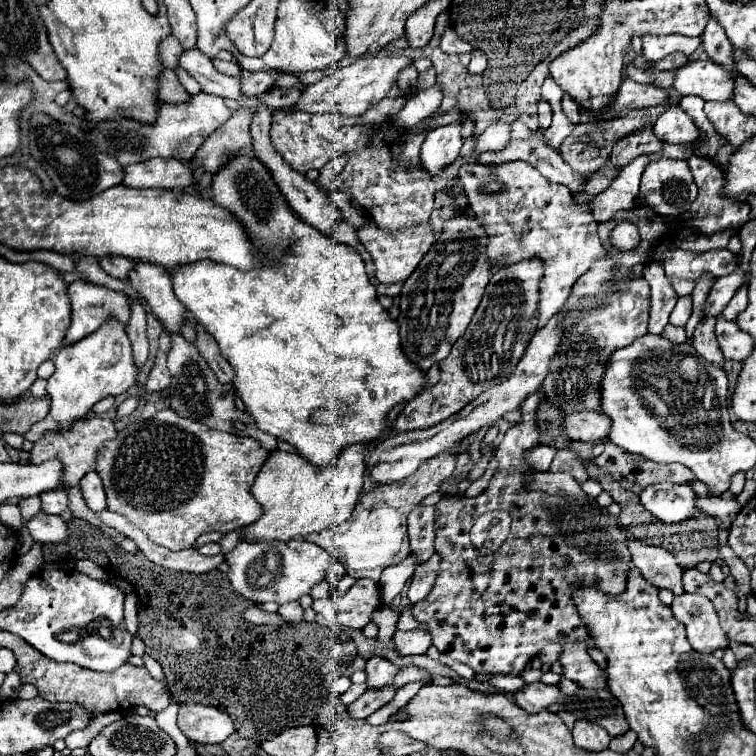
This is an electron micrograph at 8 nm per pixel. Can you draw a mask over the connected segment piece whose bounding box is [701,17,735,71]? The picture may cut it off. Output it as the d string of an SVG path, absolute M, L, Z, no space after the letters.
M715 17L709 19L709 23L705 27L705 35L701 35L701 39L703 39L703 47L707 49L711 61L717 61L725 67L733 67L733 71L735 71L733 55L731 55L731 43L729 43L723 27L719 25L719 21Z

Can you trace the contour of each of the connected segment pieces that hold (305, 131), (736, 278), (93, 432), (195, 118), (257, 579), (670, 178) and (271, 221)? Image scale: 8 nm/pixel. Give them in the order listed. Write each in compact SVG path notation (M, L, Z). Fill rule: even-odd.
M395 85L385 95L385 99L381 99L381 103L375 103L359 117L347 117L341 113L313 113L313 115L303 111L285 113L277 109L273 113L271 141L283 155L283 159L291 165L291 169L302 174L316 169L318 162L327 163L335 159L335 155L349 153L351 157L343 167L343 171L333 181L335 189L331 191L347 191L353 197L353 201L357 201L363 209L369 211L371 219L379 227L385 227L385 231L425 225L433 211L435 185L433 179L425 175L425 171L413 167L405 159L403 145L407 143L407 137L413 133L431 131L433 127L461 121L461 109L453 107L443 113L441 109L437 109L431 117L423 119L415 127L403 129L395 127L391 121L405 107L405 103L407 95Z
M737 267L731 275L725 275L715 281L713 289L707 295L705 303L705 317L717 317L725 309L725 305L731 301L731 297L737 293L739 287L745 285L745 271Z
M93 417L93 419L81 419L81 423L75 423L69 431L57 431L57 435L43 435L31 451L29 463L33 465L41 465L49 459L57 459L63 465L63 477L61 483L63 487L75 487L81 479L81 475L95 471L93 463L97 461L97 451L101 447L101 443L113 439L113 435L117 435L117 429L113 425L113 421L109 419L101 419L101 417Z
M199 93L199 95L191 95L189 103L181 103L181 105L163 103L159 107L159 117L153 125L145 125L133 119L103 121L103 127L97 127L89 133L89 141L97 143L99 151L113 155L123 167L151 157L177 157L189 161L195 157L201 143L229 117L231 117L231 109L225 105L221 97Z
M291 539L289 543L237 543L237 547L225 555L229 563L229 581L233 589L245 599L261 605L273 601L277 605L297 601L311 591L315 583L325 579L331 563L331 555L315 543L303 539Z
M659 159L647 165L643 177L641 177L641 193L639 201L641 205L651 207L659 215L677 217L689 211L691 203L697 199L697 185L693 181L691 169L687 161L675 161L675 159Z
M235 157L231 159L215 177L213 177L213 201L219 203L221 207L229 209L233 215L239 217L239 221L247 227L253 243L267 253L269 259L279 259L279 263L275 265L263 265L261 269L251 269L251 271L239 271L235 267L223 265L223 263L213 263L209 259L199 261L199 263L189 263L183 265L175 271L171 271L173 277L173 287L175 287L175 295L177 299L185 305L185 309L215 337L221 355L231 363L231 367L235 369L235 389L237 395L243 399L243 403L247 405L247 411L253 415L253 419L257 421L261 431L267 431L271 435L275 435L277 439L285 439L287 443L291 443L293 447L297 447L297 451L313 465L319 467L331 467L335 465L335 459L339 455L341 449L353 445L353 443L373 443L377 441L383 431L387 429L387 415L389 411L399 405L399 403L407 403L411 401L427 383L425 373L411 363L411 359L403 353L401 349L401 339L399 339L399 325L389 317L389 311L377 301L377 293L375 287L371 285L367 273L365 273L365 263L361 259L361 255L357 251L353 251L351 247L335 241L333 237L325 235L325 233L301 233L301 219L297 215L293 215L293 211L289 209L289 205L285 203L285 199L281 199L281 191L277 191L277 185L273 183L273 179L269 179L269 171L265 171L265 165L257 159L251 157ZM327 407L333 411L335 425L317 425L311 423L311 415L321 409Z

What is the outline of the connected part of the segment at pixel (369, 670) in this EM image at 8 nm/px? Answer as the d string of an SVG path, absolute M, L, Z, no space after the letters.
M371 657L367 661L367 667L365 667L365 673L367 673L367 681L365 685L369 689L379 689L379 687L385 687L385 685L391 685L393 683L393 677L399 673L401 669L395 667L393 663L389 663L387 659L383 657Z

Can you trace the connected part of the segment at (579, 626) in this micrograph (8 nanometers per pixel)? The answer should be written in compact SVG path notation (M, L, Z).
M535 391L527 395L521 403L521 421L515 423L499 443L497 471L491 477L489 487L477 495L477 503L489 509L507 509L507 511L529 511L529 515L511 515L511 531L495 553L483 555L469 543L469 533L473 521L479 515L473 515L463 505L463 499L457 495L445 493L441 501L435 505L435 551L441 555L441 565L437 571L435 587L429 595L413 605L413 615L421 623L427 625L431 633L433 645L447 657L467 663L473 671L493 671L493 673L511 673L519 675L519 671L541 653L541 649L549 643L569 643L569 641L585 641L589 637L587 625L581 621L581 615L573 603L573 591L577 587L599 585L603 593L621 595L625 591L625 583L629 573L633 571L631 551L627 547L627 535L619 531L617 523L603 525L601 513L587 501L567 497L565 493L537 493L525 491L527 473L533 471L525 455L535 449L539 443L537 431L537 407L541 403L541 395Z

